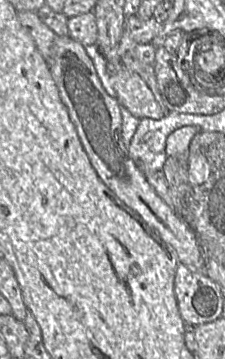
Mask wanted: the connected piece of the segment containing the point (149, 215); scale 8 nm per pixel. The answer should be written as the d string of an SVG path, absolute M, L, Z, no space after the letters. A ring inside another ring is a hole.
M69 35L55 36L50 71L91 165L103 183L128 207L140 214L177 252L180 264L205 271L205 257L188 224L156 193L145 174L128 156L122 137L122 106L103 87L87 47Z

